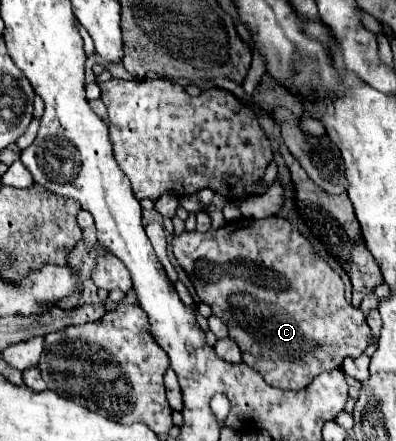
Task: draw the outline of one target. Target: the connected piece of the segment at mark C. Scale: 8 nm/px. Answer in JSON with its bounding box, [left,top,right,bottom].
[174,219,372,391]

